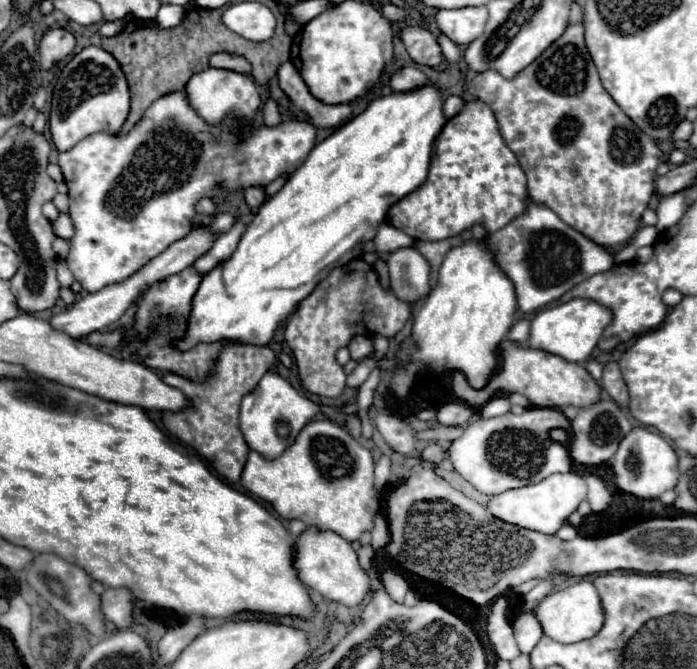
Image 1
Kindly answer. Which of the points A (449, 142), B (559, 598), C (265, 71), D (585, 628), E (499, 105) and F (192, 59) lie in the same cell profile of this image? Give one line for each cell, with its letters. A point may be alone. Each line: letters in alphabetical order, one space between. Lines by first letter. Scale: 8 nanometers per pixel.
A
B D
C F
E

